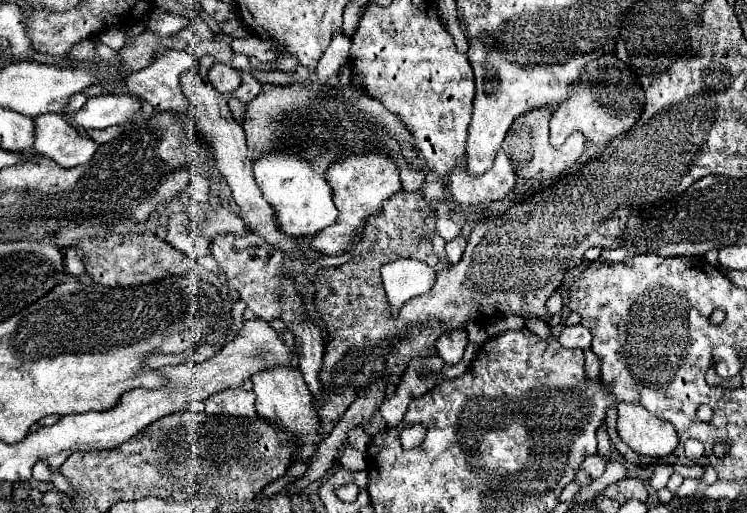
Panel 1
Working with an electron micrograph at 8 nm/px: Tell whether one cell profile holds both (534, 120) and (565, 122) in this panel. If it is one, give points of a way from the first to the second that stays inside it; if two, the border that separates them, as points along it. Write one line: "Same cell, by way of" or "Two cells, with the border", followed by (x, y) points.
Two cells, with the border (556, 105), (555, 112), (550, 120), (550, 144), (560, 147), (570, 137), (570, 134), (573, 134), (575, 131), (584, 134), (587, 141)

